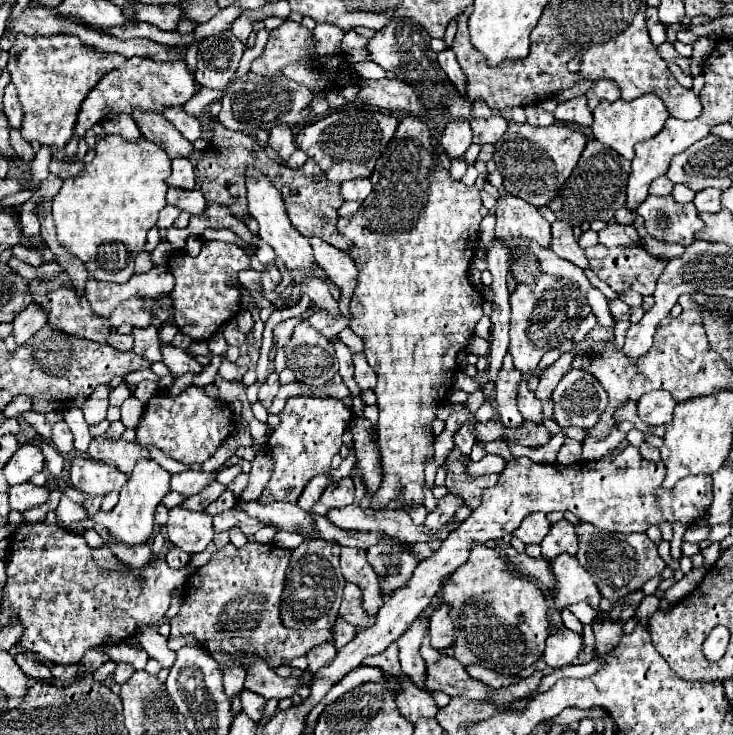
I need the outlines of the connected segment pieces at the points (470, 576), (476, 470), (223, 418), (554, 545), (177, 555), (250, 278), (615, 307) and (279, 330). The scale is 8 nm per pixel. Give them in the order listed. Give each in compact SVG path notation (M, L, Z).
M474 543L470 559L444 581L442 601L450 607L456 629L452 651L462 665L476 663L496 673L514 675L540 659L548 637L544 593L528 577L510 569L496 549Z
M488 453L484 459L480 459L480 461L476 461L476 463L470 463L470 465L468 465L468 473L470 473L470 475L500 474L504 467L506 467L506 461L504 461L500 455Z
M190 385L178 395L160 391L150 397L148 407L144 409L144 415L136 427L136 443L144 447L154 445L180 463L202 465L232 433L232 417L234 413L230 411L230 407L226 403L210 399L202 387Z
M566 519L554 523L552 529L550 529L550 533L544 537L544 541L540 545L542 545L542 555L548 561L552 561L554 557L558 557L560 553L576 555L576 551L578 551L576 525L572 525Z
M176 545L168 547L168 551L166 551L166 563L168 563L172 569L184 567L184 565L188 565L188 561L190 561L190 555L184 553L180 547L176 547Z
M254 269L240 271L240 273L238 273L238 279L240 279L240 283L242 283L248 291L262 291L262 285L260 285L262 273L260 273L260 271L254 271Z
M620 299L610 301L610 311L616 321L630 321L630 307L624 301L620 301Z
M300 317L289 318L279 323L273 330L273 341L275 340L276 349L280 349L287 345L291 339L293 330L297 324L302 322Z

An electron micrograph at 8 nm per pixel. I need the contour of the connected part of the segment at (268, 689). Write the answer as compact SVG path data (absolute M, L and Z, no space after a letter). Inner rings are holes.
M256 661L250 669L248 669L248 675L246 675L246 681L244 681L244 687L266 697L266 699L284 699L284 697L294 697L298 693L298 689L302 685L310 687L312 685L312 677L316 673L312 671L302 671L302 677L288 677L288 679L282 679L274 673L272 667L268 667L264 661Z

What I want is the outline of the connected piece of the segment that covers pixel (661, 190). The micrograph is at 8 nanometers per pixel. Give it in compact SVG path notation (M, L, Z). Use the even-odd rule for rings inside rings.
M666 175L654 179L650 185L650 195L670 195L670 191L672 191L672 181L668 181Z

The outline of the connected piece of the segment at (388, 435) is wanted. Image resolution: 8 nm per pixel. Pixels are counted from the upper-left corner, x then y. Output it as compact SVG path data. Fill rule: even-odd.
M414 117L400 121L396 135L376 161L370 181L374 185L372 193L352 217L340 217L336 227L352 241L348 253L358 269L356 289L350 299L350 311L354 315L350 329L364 339L366 359L378 375L374 393L380 409L378 445L384 477L380 489L372 495L372 509L382 509L398 493L404 495L406 505L424 501L424 461L434 455L432 421L436 419L438 405L452 387L458 369L456 353L468 345L482 317L482 293L468 277L474 247L478 245L478 225L482 221L478 211L482 199L476 187L466 187L450 177L432 145L428 125Z

